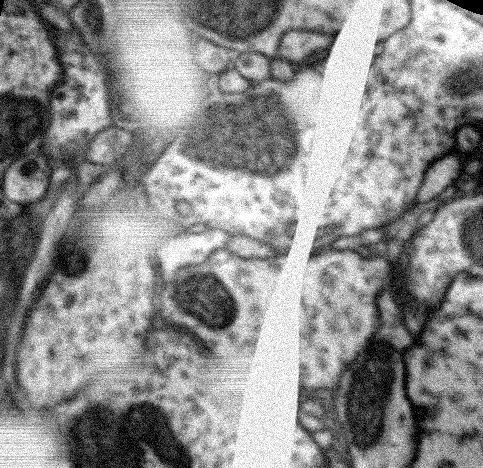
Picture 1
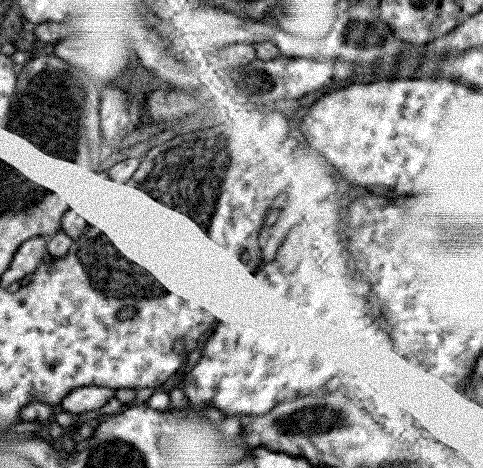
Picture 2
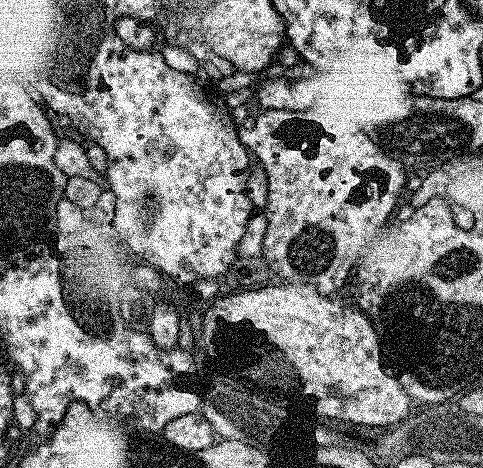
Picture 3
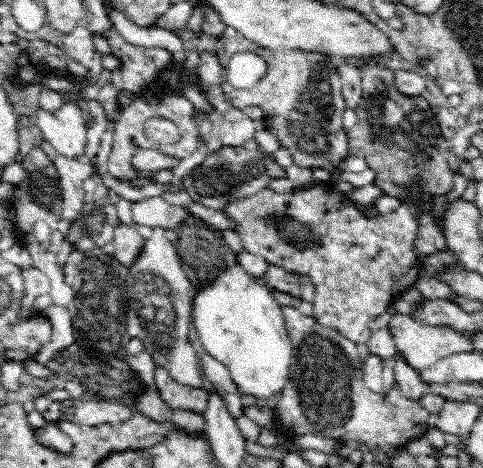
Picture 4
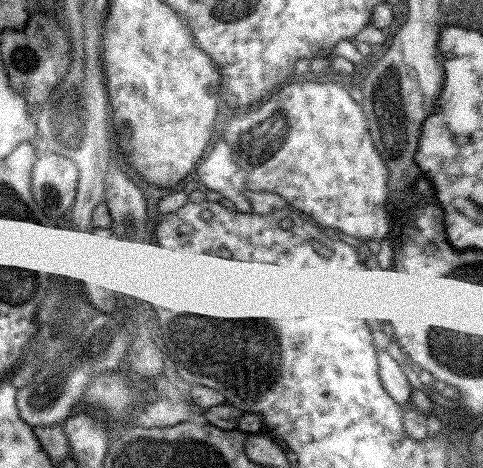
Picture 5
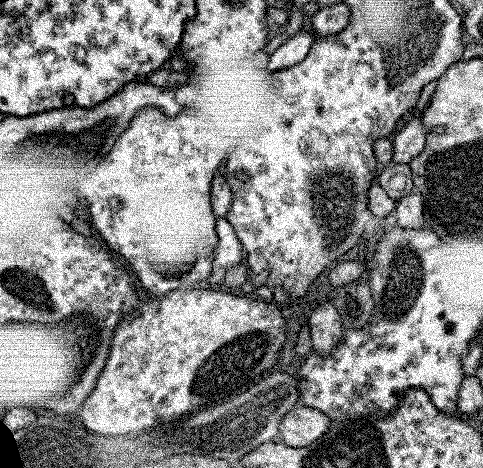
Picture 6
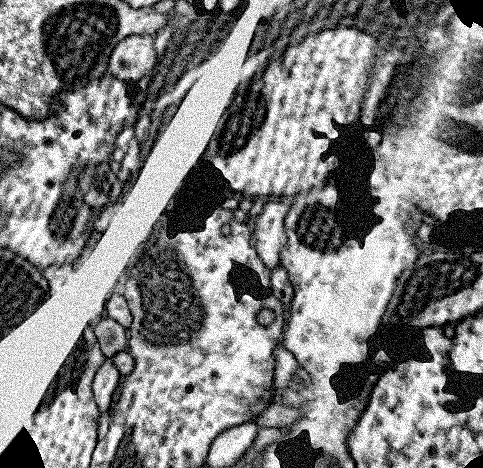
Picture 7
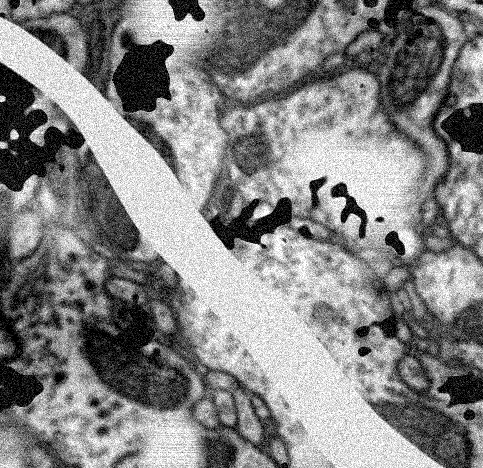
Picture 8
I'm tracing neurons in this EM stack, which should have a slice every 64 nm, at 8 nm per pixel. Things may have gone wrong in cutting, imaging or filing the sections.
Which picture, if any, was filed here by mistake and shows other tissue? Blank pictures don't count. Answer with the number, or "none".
4

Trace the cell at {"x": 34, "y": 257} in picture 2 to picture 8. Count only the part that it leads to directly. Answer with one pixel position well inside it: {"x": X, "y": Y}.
{"x": 249, "y": 427}

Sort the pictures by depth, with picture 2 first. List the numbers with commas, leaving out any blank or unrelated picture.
2, 5, 1, 7, 6, 3, 8

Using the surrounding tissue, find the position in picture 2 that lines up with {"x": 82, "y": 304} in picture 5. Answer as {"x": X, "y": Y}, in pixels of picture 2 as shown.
{"x": 217, "y": 43}

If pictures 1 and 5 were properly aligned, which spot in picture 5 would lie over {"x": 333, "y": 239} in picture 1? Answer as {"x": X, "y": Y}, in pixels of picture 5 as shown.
{"x": 327, "y": 239}

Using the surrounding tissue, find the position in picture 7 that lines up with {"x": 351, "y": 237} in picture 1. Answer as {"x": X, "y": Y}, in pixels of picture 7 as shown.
{"x": 278, "y": 360}

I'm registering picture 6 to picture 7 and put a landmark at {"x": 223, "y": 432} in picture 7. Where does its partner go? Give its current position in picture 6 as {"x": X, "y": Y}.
{"x": 296, "y": 62}

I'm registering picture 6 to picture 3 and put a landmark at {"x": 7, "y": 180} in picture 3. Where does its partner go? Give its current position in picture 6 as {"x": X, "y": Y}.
{"x": 470, "y": 162}

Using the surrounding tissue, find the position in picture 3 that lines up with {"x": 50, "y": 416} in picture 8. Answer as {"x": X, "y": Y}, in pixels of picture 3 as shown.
{"x": 28, "y": 351}

